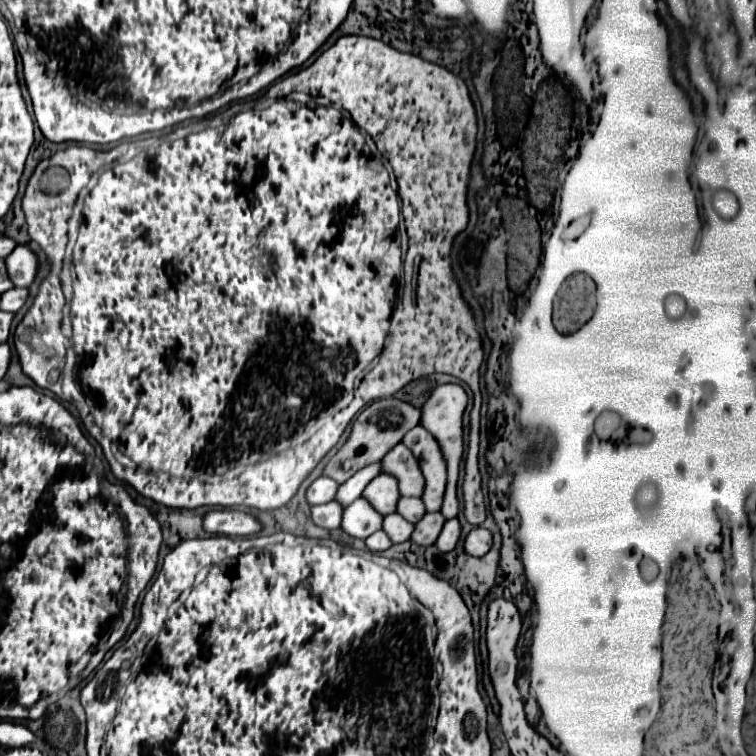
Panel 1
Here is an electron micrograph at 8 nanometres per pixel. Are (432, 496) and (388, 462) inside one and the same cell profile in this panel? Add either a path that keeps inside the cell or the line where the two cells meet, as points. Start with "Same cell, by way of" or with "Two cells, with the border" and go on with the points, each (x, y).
Two cells, with the border (402, 443), (413, 450), (414, 456), (419, 460), (422, 476), (425, 476), (425, 488), (422, 492), (422, 498)

